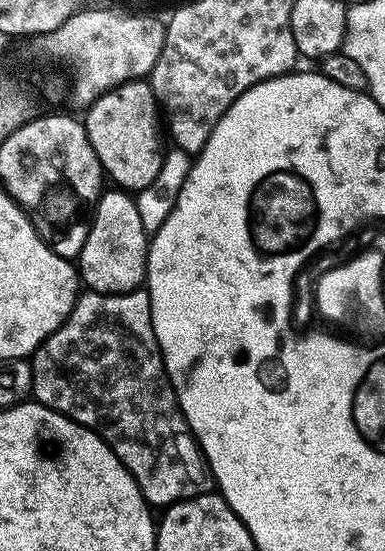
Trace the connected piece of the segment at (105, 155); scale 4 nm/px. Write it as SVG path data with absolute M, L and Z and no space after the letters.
M145 79L129 80L127 84L108 90L85 109L84 123L88 142L102 160L102 171L115 180L119 189L137 194L156 178L156 170L164 155L162 140L158 137L160 109L149 83Z

